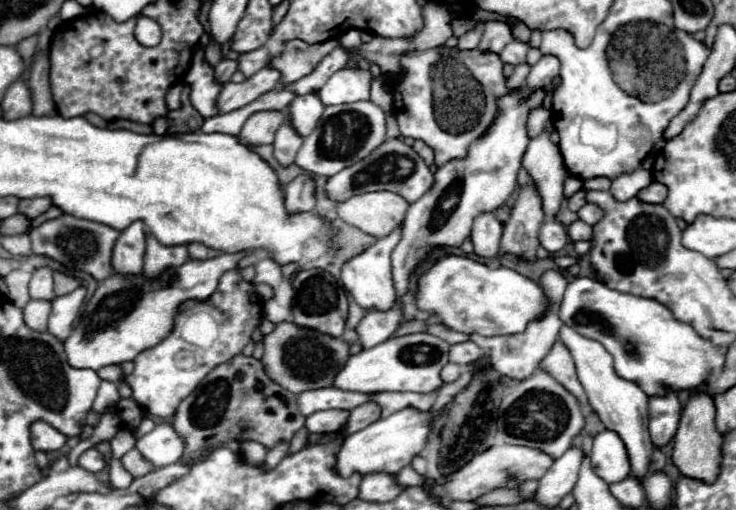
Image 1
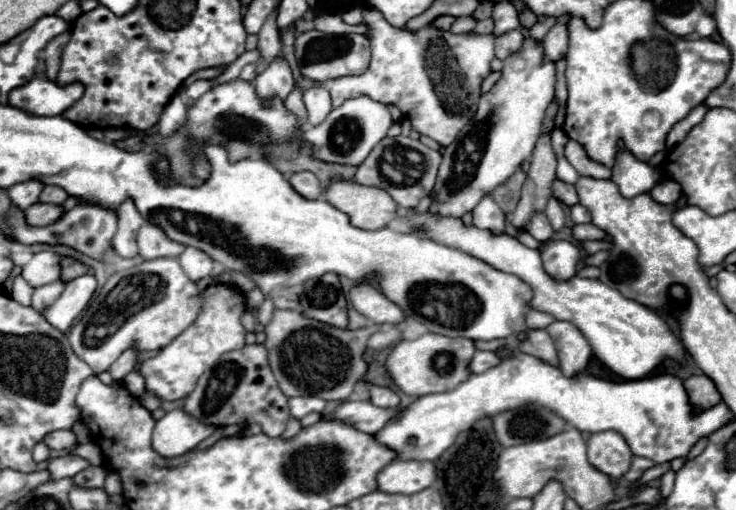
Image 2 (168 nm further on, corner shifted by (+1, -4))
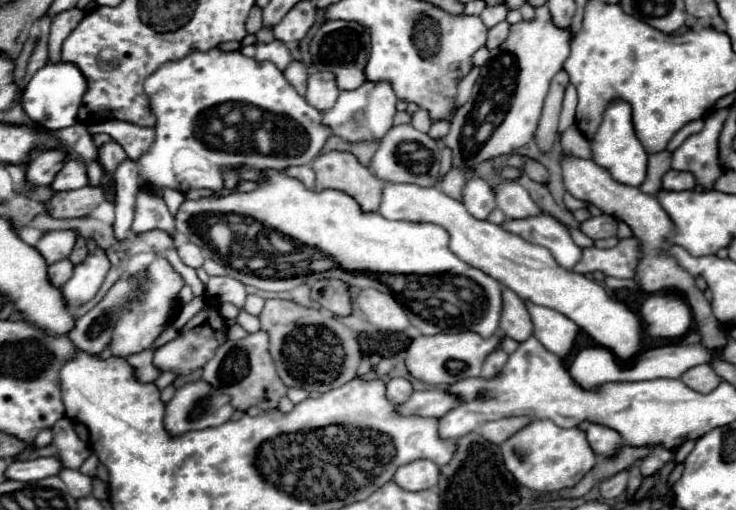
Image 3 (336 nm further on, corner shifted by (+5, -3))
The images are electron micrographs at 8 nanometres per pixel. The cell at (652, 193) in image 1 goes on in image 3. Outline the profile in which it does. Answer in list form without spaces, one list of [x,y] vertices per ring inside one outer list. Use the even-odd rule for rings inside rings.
[[[669,170],[663,176],[663,188],[667,190],[693,190],[697,186],[693,174],[689,172],[679,172],[679,170]]]

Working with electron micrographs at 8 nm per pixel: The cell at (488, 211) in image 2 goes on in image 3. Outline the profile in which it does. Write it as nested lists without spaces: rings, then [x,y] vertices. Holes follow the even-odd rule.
[[[473,176],[463,186],[463,204],[469,210],[469,214],[473,214],[479,220],[485,220],[495,208],[493,188],[483,178]]]

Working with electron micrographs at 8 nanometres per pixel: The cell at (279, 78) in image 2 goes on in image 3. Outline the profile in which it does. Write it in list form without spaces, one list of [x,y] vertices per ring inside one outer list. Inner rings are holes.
[[[273,40],[269,44],[257,44],[257,56],[255,56],[259,62],[263,60],[269,60],[273,62],[279,70],[285,70],[287,64],[291,62],[291,54],[287,50],[287,46],[281,42],[281,40]]]

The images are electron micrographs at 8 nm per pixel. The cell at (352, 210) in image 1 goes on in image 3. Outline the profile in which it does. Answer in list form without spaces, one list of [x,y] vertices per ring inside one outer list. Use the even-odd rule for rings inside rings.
[[[325,152],[313,160],[313,170],[317,174],[315,190],[335,188],[353,196],[365,212],[373,212],[381,204],[383,182],[363,166],[351,152]]]

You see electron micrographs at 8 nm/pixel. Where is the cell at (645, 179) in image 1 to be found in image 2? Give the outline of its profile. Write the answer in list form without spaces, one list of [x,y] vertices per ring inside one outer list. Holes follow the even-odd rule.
[[[619,143],[619,155],[617,155],[617,161],[613,165],[611,181],[617,183],[621,195],[635,197],[635,195],[651,191],[661,181],[661,177],[657,175],[657,171],[653,171],[651,165],[647,165],[643,161],[637,161]]]

